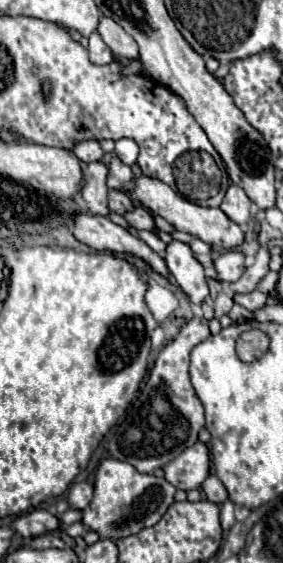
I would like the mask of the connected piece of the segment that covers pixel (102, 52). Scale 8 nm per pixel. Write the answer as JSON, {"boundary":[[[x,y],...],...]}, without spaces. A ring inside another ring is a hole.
{"boundary":[[[94,32],[94,34],[90,36],[88,52],[90,52],[90,60],[92,60],[94,64],[110,64],[110,62],[114,60],[112,50],[104,44],[104,40],[100,38],[98,32]]]}

